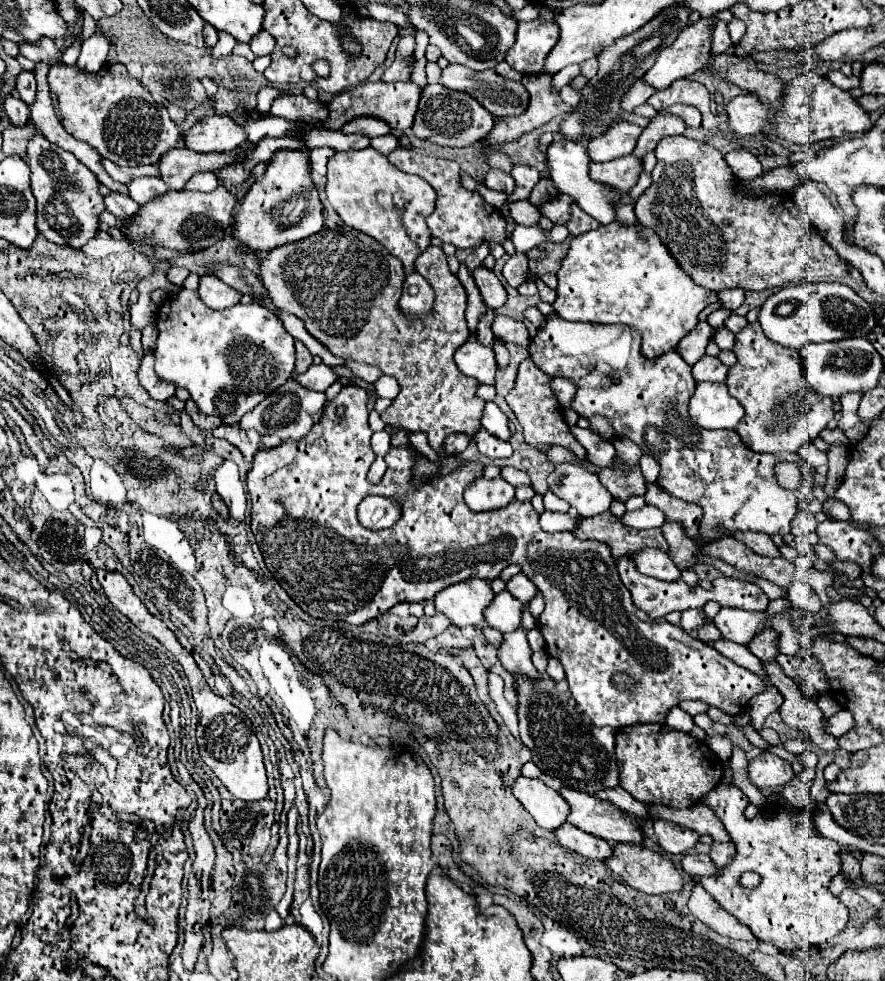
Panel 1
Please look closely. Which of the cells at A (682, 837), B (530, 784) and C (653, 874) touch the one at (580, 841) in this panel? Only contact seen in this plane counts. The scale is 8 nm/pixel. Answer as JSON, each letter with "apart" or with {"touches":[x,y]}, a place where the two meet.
{"A":"apart","B":{"touches":[560,825]},"C":{"touches":[611,852]}}

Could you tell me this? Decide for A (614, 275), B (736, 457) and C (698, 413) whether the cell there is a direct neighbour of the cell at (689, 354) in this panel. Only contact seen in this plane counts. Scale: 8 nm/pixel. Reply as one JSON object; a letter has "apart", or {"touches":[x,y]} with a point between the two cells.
{"A":{"touches":[688,334]},"B":{"touches":[683,359]},"C":"apart"}

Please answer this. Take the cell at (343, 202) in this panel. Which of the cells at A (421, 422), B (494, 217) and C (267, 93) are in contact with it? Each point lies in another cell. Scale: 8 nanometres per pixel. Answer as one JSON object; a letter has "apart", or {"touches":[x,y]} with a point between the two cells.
{"A":{"touches":[403,271]},"B":{"touches":[427,183]},"C":"apart"}

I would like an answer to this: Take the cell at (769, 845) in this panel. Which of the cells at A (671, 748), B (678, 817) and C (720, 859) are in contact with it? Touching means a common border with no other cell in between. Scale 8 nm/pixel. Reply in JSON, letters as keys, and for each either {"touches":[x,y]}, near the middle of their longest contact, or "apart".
{"A":{"touches":[709,792]},"B":{"touches":[718,818]},"C":{"touches":[732,857]}}

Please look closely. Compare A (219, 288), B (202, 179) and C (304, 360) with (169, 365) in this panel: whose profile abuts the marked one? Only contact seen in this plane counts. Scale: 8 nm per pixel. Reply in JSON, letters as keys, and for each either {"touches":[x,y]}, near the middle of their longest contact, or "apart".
{"A":{"touches":[210,307]},"B":"apart","C":{"touches":[294,357]}}

